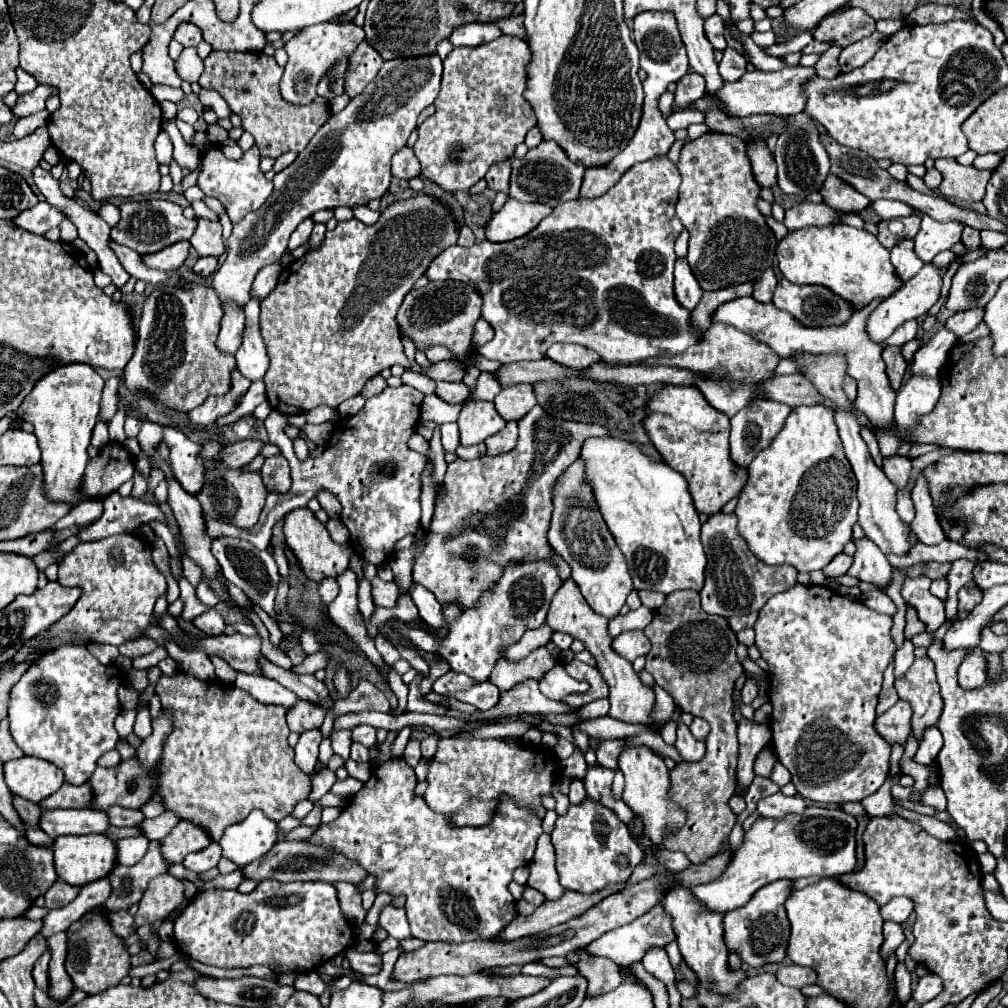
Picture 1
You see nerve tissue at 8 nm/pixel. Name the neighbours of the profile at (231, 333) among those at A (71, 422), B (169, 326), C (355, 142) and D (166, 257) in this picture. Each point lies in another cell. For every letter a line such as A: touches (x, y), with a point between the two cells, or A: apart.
A: apart
B: touches (218, 335)
C: touches (234, 304)
D: apart

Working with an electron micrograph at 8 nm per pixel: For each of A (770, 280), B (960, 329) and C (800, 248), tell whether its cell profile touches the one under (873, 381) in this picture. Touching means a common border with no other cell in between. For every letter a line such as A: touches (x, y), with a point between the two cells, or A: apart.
A: touches (759, 300)
B: apart
C: touches (864, 307)

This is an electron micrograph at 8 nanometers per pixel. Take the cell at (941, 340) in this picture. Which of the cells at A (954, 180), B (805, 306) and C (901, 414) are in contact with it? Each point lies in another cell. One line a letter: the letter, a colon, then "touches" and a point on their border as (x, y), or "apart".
A: apart
B: apart
C: touches (924, 375)

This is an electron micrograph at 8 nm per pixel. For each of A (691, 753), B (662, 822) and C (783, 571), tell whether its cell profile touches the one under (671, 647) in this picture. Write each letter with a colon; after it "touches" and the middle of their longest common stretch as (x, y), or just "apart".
A: touches (702, 757)
B: touches (675, 805)
C: touches (707, 612)

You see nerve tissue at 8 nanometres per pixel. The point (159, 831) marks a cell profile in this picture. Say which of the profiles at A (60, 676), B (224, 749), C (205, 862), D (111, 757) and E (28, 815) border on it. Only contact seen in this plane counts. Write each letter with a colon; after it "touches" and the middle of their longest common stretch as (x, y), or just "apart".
A: apart
B: touches (173, 813)
C: apart
D: apart
E: apart

